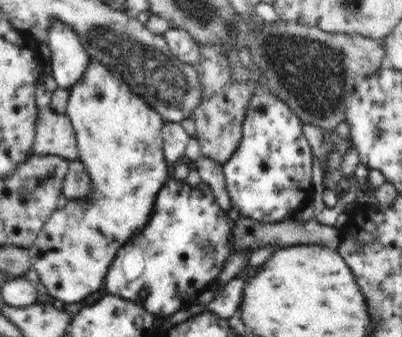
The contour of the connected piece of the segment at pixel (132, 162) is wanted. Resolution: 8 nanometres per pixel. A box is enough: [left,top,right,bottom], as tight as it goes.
[27,60,170,304]

